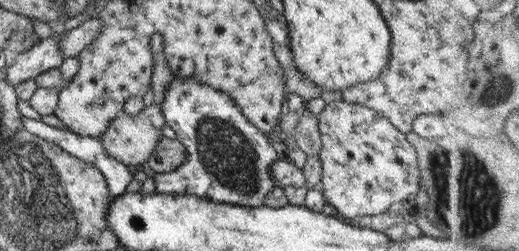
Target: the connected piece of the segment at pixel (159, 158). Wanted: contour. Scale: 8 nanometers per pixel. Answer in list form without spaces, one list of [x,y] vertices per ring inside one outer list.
[[[161,137],[145,163],[156,174],[164,174],[176,169],[186,157],[185,148],[177,140]]]

